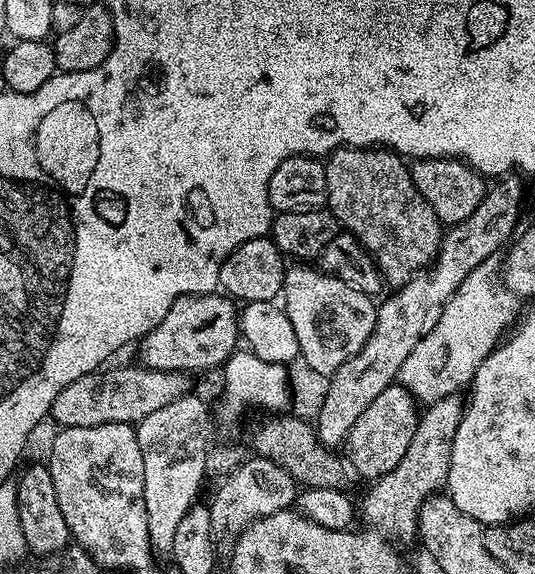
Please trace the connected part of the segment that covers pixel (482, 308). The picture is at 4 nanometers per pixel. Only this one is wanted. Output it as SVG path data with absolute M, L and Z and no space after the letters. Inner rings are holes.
M495 259L484 260L474 271L469 272L468 277L462 281L456 288L456 293L443 304L439 309L434 330L426 334L406 354L406 362L402 362L398 383L412 393L421 405L427 406L438 402L447 396L457 395L468 383L476 380L476 371L478 366L482 366L485 358L496 349L497 344L503 341L506 333L517 323L518 311L516 312L516 303L518 297L502 279L501 269Z

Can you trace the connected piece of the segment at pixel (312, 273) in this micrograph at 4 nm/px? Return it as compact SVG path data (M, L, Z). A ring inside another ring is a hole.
M291 265L284 273L280 296L282 307L296 332L301 359L304 360L308 357L308 348L352 348L352 356L360 352L366 342L364 338L360 338L362 330L357 325L347 331L344 330L348 319L359 318L362 314L362 310L355 302L361 295L360 290L350 285L343 277L334 276L334 279L330 280L322 273L306 267L309 265L294 265L296 266ZM312 296L316 296L316 300L320 300L320 296L324 296L324 300L328 300L328 308L320 308L320 304L316 304L316 300L312 300ZM332 304L343 304L343 306L332 308ZM308 312L312 312L312 316L324 316L324 321L320 321L320 324L332 324L332 328L324 328L324 336L316 336L316 340L312 340L312 332L308 332L308 340L304 340L304 328L300 328L300 320L308 320ZM328 316L333 316L335 320L327 321ZM336 332L341 332L340 336L336 336Z

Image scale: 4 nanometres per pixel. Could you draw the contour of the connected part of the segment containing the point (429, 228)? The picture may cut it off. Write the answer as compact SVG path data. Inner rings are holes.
M341 146L327 157L324 173L328 187L327 207L339 223L371 253L379 271L385 277L388 275L392 280L404 282L411 277L408 276L411 272L424 267L427 269L435 261L436 254L440 251L442 223L431 208L430 202L424 200L418 187L412 181L412 170L406 163L405 157L398 156L382 147L365 150Z

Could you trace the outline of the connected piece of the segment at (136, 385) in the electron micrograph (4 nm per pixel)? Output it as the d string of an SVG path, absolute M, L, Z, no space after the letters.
M122 366L120 368L109 367L105 370L97 370L90 375L83 375L63 388L61 394L52 403L51 419L55 419L59 427L73 428L74 426L98 426L104 424L137 424L146 414L152 414L155 410L168 406L170 402L185 395L187 377L181 372L154 371L147 366Z

